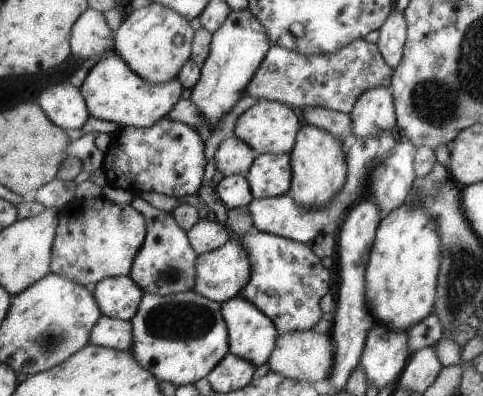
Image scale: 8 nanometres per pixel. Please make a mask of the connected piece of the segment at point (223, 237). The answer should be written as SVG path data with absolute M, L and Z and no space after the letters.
M200 218L194 226L186 231L189 235L191 248L197 254L206 254L209 251L218 249L231 237L223 223L205 218Z

